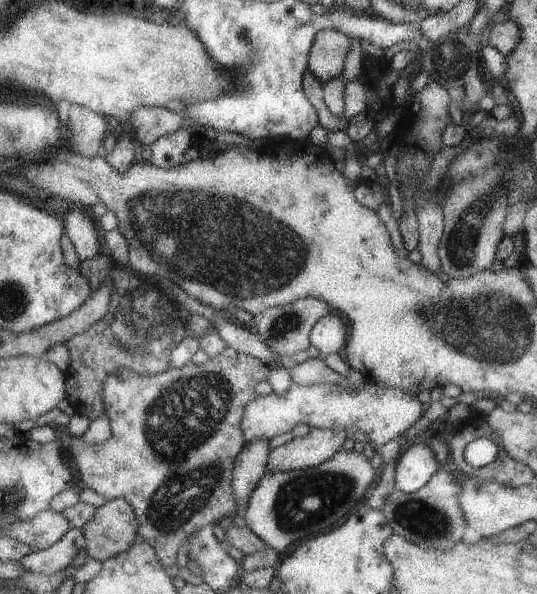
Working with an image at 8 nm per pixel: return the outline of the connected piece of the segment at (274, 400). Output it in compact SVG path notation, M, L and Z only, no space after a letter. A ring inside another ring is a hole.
M343 381L338 384L319 383L310 385L290 384L284 395L274 392L267 397L258 396L251 402L245 413L243 430L247 441L267 439L290 431L295 425L305 423L310 428L337 429L350 428L357 436L372 441L374 446L382 446L394 437L408 431L425 413L427 405L400 388L364 385L358 391L347 391Z

